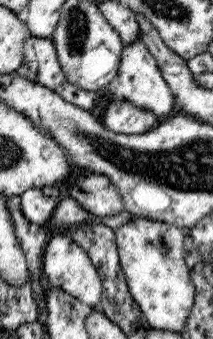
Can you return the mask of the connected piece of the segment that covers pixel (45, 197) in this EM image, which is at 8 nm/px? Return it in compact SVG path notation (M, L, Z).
M56 186L26 189L19 196L19 203L25 220L47 227L59 203L59 189Z

